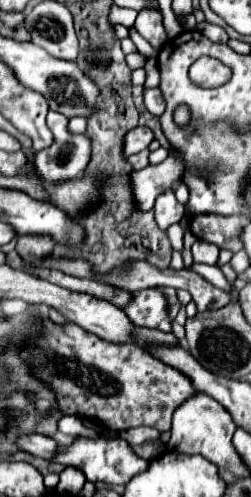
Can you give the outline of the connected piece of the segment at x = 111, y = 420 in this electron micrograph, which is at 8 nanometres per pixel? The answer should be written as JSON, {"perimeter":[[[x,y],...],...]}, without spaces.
{"perimeter":[[[46,321],[30,355],[34,357],[30,359],[34,373],[56,389],[58,407],[64,413],[76,415],[82,411],[84,417],[98,419],[110,431],[124,431],[142,425],[170,431],[176,407],[198,395],[198,389],[194,389],[182,371],[154,359],[148,351],[134,345],[104,341],[72,323],[56,327],[52,321]]]}

